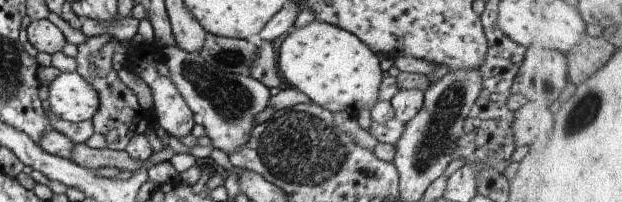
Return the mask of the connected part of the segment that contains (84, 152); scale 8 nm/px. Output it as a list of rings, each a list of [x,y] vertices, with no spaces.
[[[76,144],[71,161],[83,168],[100,169],[100,167],[118,168],[121,171],[136,173],[144,165],[142,161],[130,159],[126,150],[96,149],[85,144]]]

